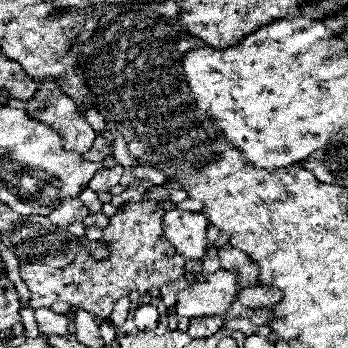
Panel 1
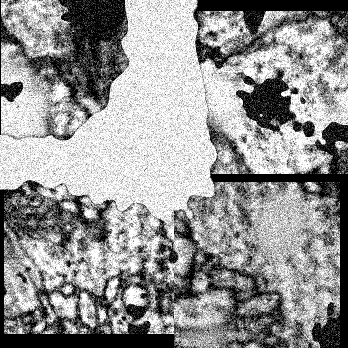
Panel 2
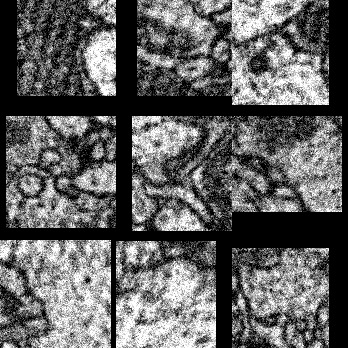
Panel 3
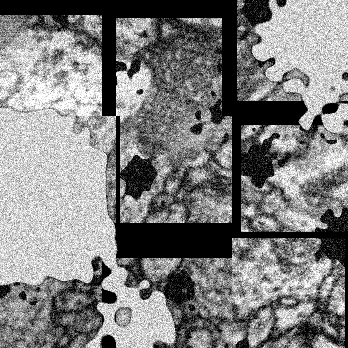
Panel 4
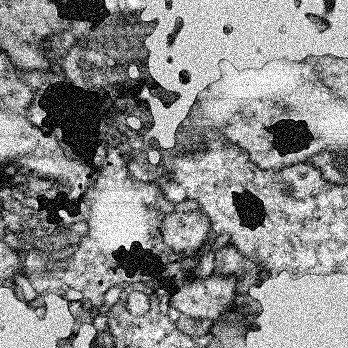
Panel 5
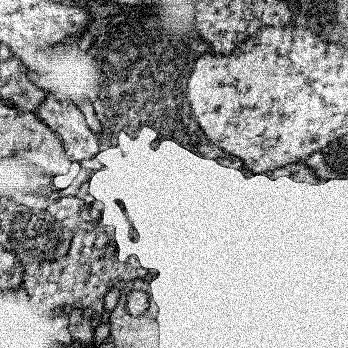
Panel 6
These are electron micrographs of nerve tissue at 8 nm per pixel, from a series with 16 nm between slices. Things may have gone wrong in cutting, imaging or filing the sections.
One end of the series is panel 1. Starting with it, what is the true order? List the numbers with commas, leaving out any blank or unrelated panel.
1, 2, 4, 5, 6, 3

